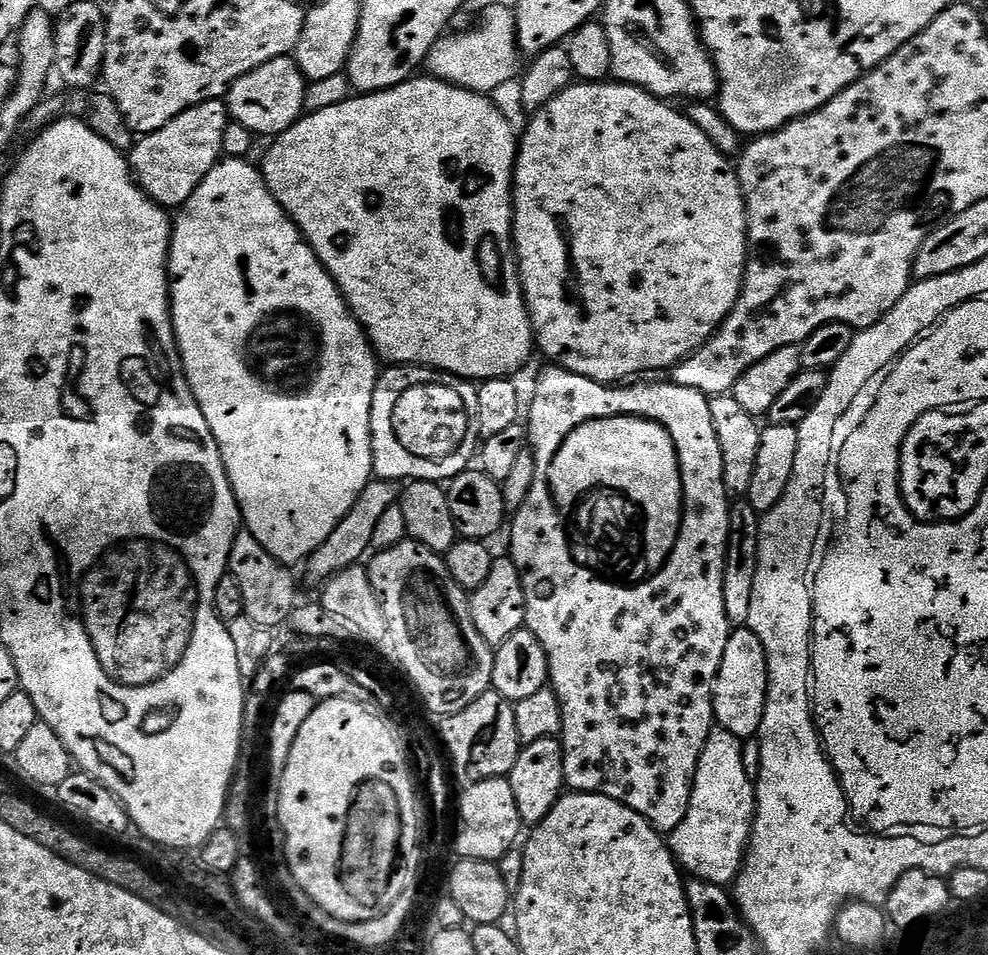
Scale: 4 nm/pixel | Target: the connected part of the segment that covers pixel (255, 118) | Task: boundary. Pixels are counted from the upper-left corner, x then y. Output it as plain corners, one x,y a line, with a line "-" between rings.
292,56
274,58
233,82
226,97
228,115
235,123
246,126
246,130
250,130
257,137
281,136
290,125
305,115
304,103
308,86
309,81
305,80

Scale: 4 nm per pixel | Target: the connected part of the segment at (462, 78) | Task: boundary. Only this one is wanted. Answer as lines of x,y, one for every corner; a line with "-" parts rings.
504,4
490,5
477,28
452,35
441,36
430,50
426,61
427,75
471,92
485,94
492,94
495,88
517,79
522,68
522,53
516,43
516,13
509,5
508,8

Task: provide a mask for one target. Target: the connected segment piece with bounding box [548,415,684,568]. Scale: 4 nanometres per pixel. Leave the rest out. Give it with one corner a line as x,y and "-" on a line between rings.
647,415
598,418
580,424
550,462
548,481
556,507
563,510
576,492
584,492
588,484
600,484
600,480
616,484
616,488
628,488
648,508
648,564
663,568
676,545
684,510
684,483
670,434

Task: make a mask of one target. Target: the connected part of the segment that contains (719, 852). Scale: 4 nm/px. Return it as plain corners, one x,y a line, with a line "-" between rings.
712,728
695,768
686,817
668,838
672,855
685,873
721,887
731,885
743,868
756,816
756,786
748,774
743,748
743,741
730,731

